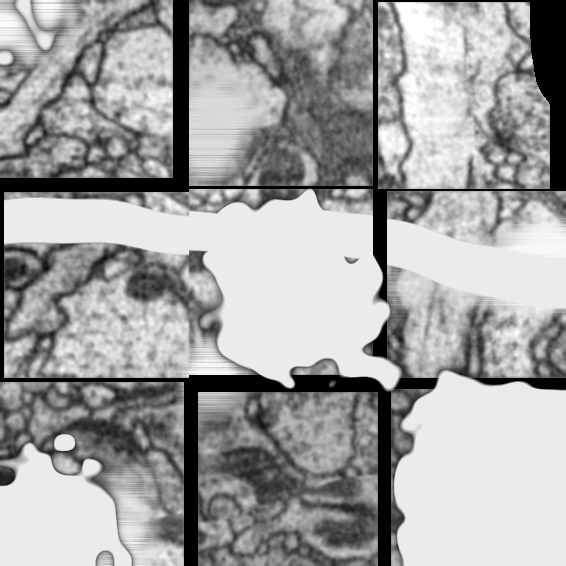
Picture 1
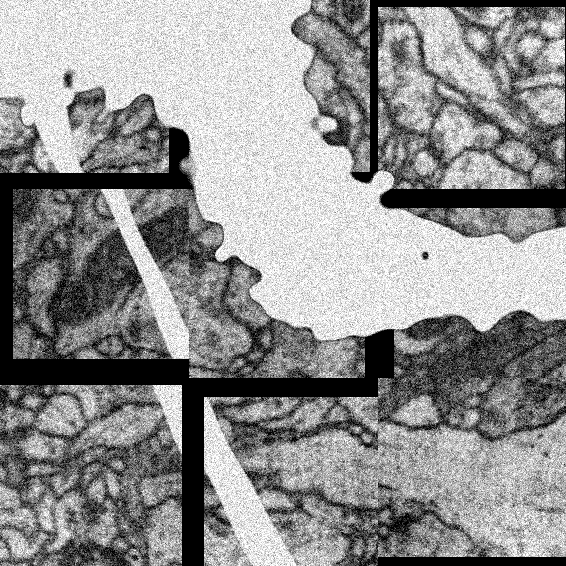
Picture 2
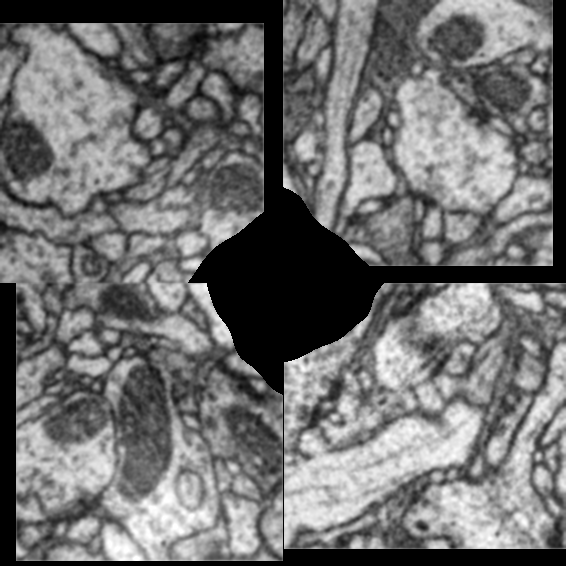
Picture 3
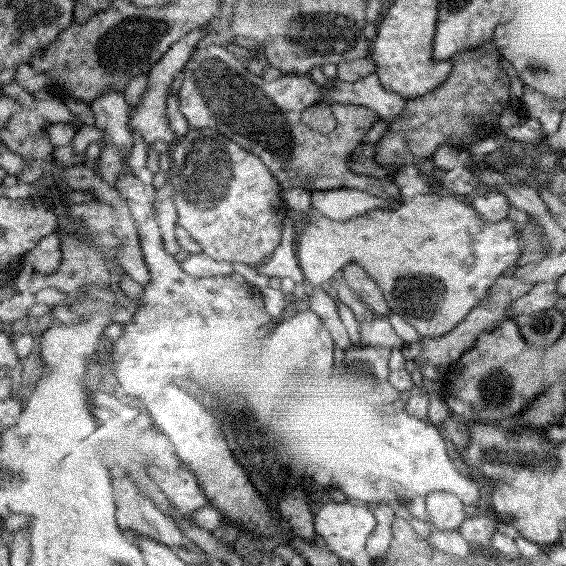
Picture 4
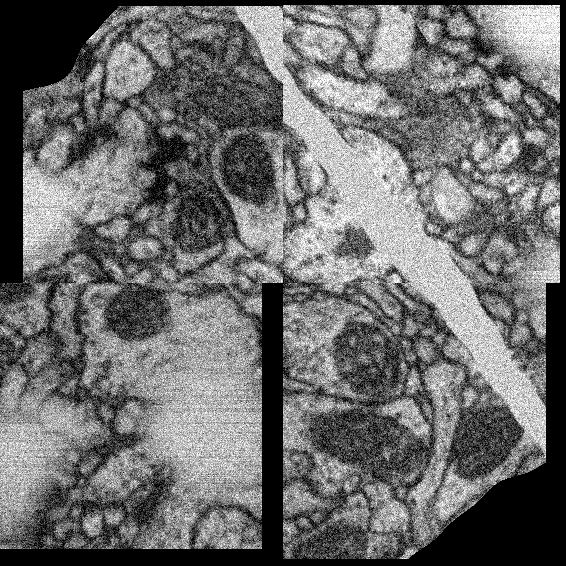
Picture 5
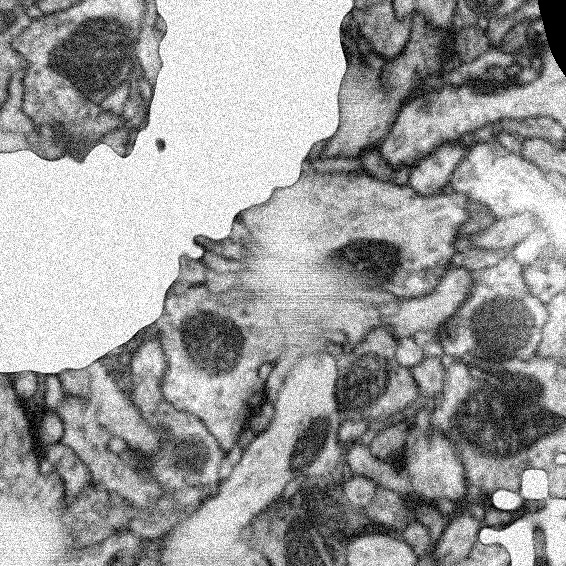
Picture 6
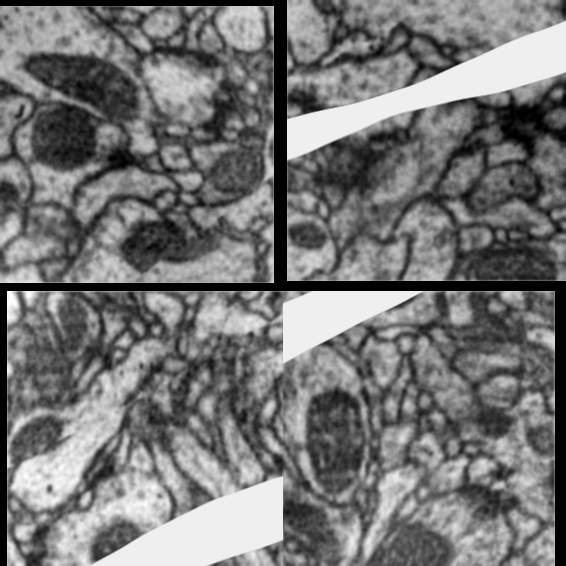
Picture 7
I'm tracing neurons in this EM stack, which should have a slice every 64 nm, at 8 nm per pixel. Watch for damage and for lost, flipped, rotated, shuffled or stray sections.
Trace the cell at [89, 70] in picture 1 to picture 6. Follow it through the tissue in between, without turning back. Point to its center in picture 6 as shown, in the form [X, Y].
[457, 539]

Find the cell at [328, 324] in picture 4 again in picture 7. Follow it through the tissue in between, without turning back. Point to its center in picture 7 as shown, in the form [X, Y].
[313, 399]

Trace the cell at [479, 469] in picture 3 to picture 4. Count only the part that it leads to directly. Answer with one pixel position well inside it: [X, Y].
[132, 288]

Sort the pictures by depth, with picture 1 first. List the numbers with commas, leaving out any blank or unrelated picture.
1, 2, 3, 4, 5, 7, 6

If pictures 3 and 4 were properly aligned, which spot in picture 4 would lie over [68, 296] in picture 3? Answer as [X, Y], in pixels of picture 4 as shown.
[77, 83]

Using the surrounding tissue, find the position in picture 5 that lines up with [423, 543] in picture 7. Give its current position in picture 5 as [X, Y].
[499, 416]

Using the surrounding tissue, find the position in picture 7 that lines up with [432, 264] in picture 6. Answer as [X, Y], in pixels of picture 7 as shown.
[108, 230]

